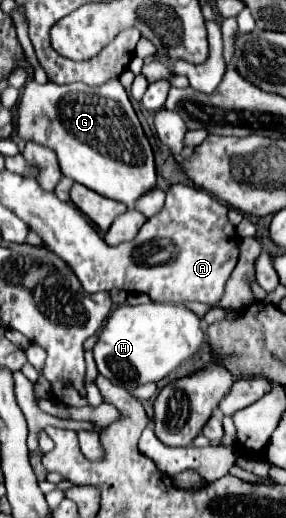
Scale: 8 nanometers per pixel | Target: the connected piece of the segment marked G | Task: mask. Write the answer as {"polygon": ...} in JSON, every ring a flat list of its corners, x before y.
{"polygon":[[29,80,19,98,17,134,23,140,51,148,59,158,63,176,127,208,133,208,139,196,157,188,151,144,119,80,109,80,95,88,81,82,59,86]]}

